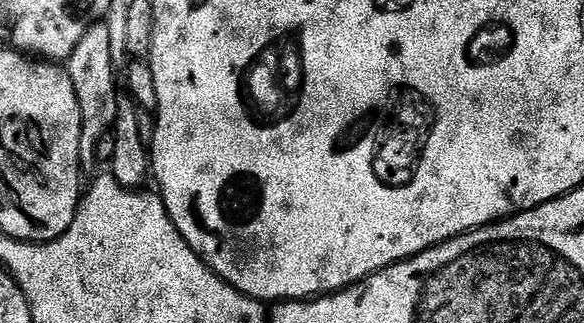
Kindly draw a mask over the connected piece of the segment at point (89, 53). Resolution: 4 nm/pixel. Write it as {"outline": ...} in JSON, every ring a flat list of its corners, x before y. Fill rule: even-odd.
{"outline":[[92,24,84,32,84,40,76,46,76,52,68,59,68,73,76,98,80,100,80,156,83,167,95,165,98,145,114,129,118,115,118,86,114,83,116,67,112,60,112,40,105,24]]}

